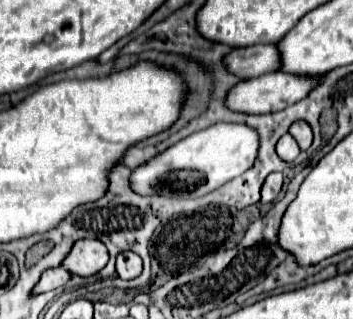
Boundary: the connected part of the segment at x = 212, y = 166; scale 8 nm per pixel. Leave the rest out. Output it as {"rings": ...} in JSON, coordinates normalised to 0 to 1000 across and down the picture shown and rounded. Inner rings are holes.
{"rings":[[[615,386],[558,411],[456,486],[371,542],[371,586],[394,611],[484,611],[484,618],[575,618],[643,567],[688,549],[717,524],[734,473],[734,423],[717,398],[671,386]]]}

